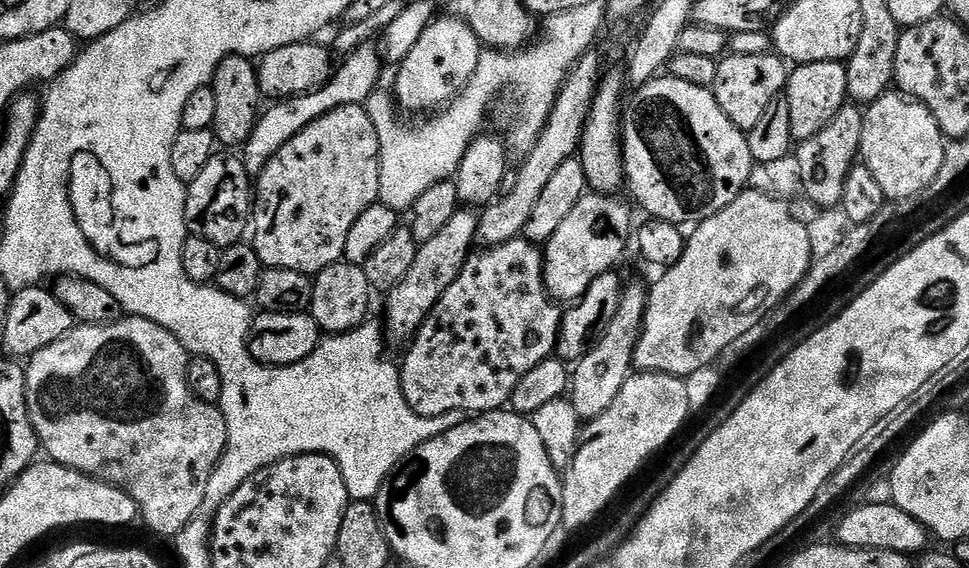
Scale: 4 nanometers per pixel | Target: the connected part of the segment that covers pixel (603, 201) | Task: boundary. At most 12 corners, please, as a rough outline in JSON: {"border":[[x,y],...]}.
{"border":[[589,191],[543,245],[544,285],[575,302],[624,256],[632,212]]}

